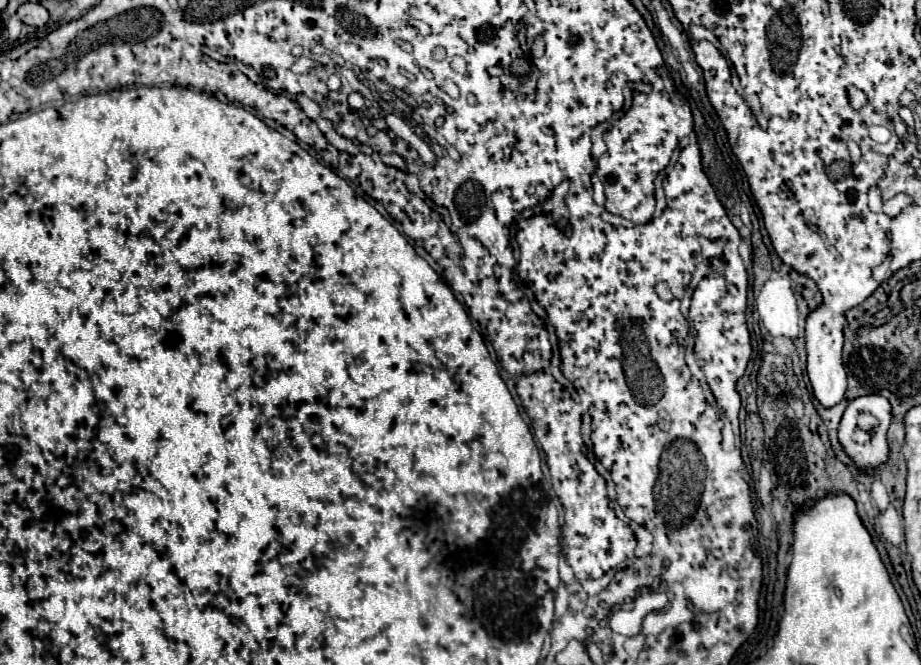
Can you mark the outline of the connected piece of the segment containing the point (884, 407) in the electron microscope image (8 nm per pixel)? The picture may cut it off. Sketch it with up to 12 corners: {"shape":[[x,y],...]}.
{"shape":[[881,395],[849,403],[837,435],[857,471],[889,457],[890,403]]}

